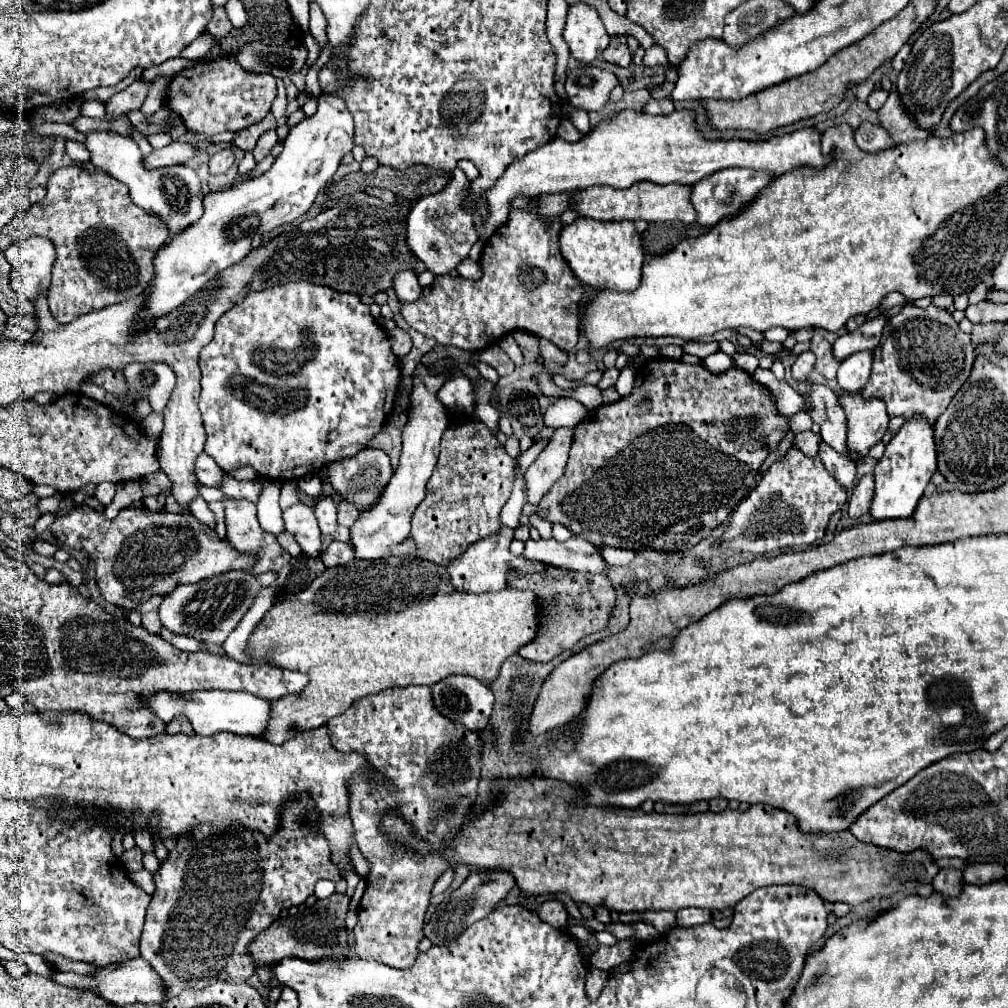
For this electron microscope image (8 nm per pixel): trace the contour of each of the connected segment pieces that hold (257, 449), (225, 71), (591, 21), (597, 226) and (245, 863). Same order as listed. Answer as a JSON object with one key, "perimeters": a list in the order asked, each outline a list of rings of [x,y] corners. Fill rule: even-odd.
{"perimeters":[[[[278,282],[274,286],[248,292],[242,302],[232,306],[226,314],[220,316],[216,322],[216,334],[212,342],[200,352],[200,370],[202,370],[202,392],[200,392],[200,412],[202,422],[206,428],[206,446],[204,452],[218,462],[218,466],[230,474],[238,468],[250,466],[258,472],[258,476],[270,478],[270,480],[298,480],[308,474],[318,474],[324,466],[336,462],[354,458],[360,450],[368,448],[370,440],[376,438],[382,430],[382,422],[386,420],[394,398],[396,398],[396,386],[400,380],[400,368],[398,358],[390,350],[388,334],[382,330],[382,326],[374,320],[370,314],[370,308],[358,300],[356,294],[342,294],[336,290],[328,290],[326,286],[316,286],[312,282]]],[[[234,60],[204,62],[174,76],[168,90],[168,106],[184,118],[192,132],[216,136],[222,132],[240,132],[266,118],[276,94],[276,82],[268,74],[242,70]]],[[[572,4],[568,8],[568,18],[564,26],[564,40],[570,48],[570,56],[578,62],[590,64],[608,46],[610,36],[594,8],[588,4]]],[[[584,216],[576,218],[560,232],[560,252],[574,276],[586,286],[598,290],[608,288],[614,292],[632,292],[640,284],[644,252],[640,234],[630,220],[600,222]]],[[[300,796],[294,802],[290,802],[286,806],[286,810],[282,812],[282,826],[278,830],[280,834],[276,834],[272,840],[264,840],[262,834],[250,832],[250,830],[246,830],[242,826],[230,826],[228,830],[214,830],[210,826],[202,826],[202,828],[196,828],[196,832],[192,832],[192,834],[176,840],[176,846],[174,846],[174,850],[170,850],[168,860],[162,862],[162,866],[154,874],[156,892],[154,892],[152,902],[148,906],[146,924],[144,924],[144,930],[142,930],[142,936],[140,936],[140,954],[156,970],[156,974],[160,974],[160,978],[164,978],[164,986],[168,986],[168,1000],[174,998],[176,994],[180,994],[182,990],[200,990],[208,982],[222,982],[222,980],[230,980],[230,978],[232,980],[248,980],[254,974],[254,964],[246,956],[248,942],[252,942],[262,930],[266,930],[278,918],[278,914],[280,914],[282,908],[298,906],[308,896],[312,896],[314,894],[314,884],[320,878],[328,878],[328,880],[334,880],[334,882],[340,880],[338,868],[330,862],[330,846],[328,846],[328,842],[324,838],[316,838],[306,826],[302,826],[302,820],[306,820],[306,818],[310,818],[310,820],[316,818],[316,810],[314,810],[314,806],[312,806],[312,802],[310,802],[308,796]]]]}

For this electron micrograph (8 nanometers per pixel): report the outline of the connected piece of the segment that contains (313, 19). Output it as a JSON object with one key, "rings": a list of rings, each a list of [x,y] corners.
{"rings":[[[316,2],[310,4],[309,15],[310,34],[312,34],[312,38],[318,42],[320,52],[322,52],[324,46],[326,46],[326,32],[324,32],[324,28],[326,28],[326,20],[324,20],[325,16]]]}

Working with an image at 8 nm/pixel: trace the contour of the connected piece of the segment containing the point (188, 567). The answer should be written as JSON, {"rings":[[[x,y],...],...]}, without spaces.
{"rings":[[[146,506],[138,508],[124,508],[114,520],[108,520],[102,512],[94,508],[76,508],[68,514],[62,514],[54,520],[50,526],[50,532],[54,540],[70,550],[82,550],[94,560],[94,572],[96,572],[96,584],[100,588],[100,594],[106,602],[122,606],[122,608],[136,608],[150,596],[164,596],[172,592],[178,584],[190,584],[200,582],[204,578],[210,578],[214,574],[222,574],[228,570],[250,570],[252,562],[256,558],[248,558],[246,554],[240,554],[238,550],[232,550],[230,542],[226,538],[218,538],[216,530],[208,524],[202,524],[192,514],[170,514],[170,512],[154,512]]]}

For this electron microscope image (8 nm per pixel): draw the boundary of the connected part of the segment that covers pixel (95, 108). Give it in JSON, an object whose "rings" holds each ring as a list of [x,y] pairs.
{"rings":[[[98,100],[84,102],[84,106],[80,108],[80,114],[90,116],[90,118],[104,118],[104,104]]]}

